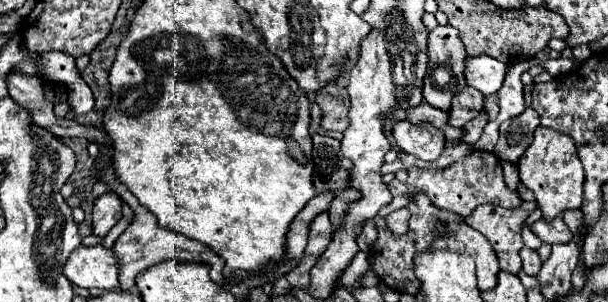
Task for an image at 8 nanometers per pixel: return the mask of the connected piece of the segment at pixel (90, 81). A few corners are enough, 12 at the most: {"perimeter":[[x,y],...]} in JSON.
{"perimeter":[[125,33],[107,35],[81,73],[95,111],[109,105],[107,75]]}

